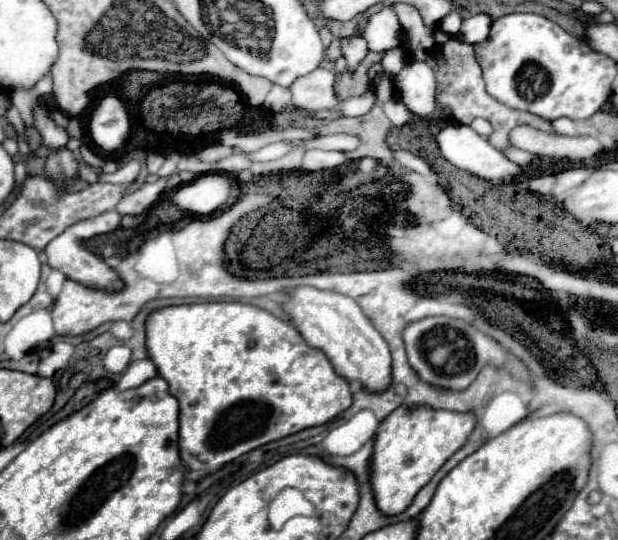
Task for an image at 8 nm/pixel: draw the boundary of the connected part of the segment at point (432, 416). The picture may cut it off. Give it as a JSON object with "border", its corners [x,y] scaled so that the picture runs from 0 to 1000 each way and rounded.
{"border":[[[642,756],[613,789],[604,811],[604,852],[597,852],[597,896],[607,937],[620,956],[642,956],[662,941],[675,911],[704,881],[704,874],[756,819],[769,793],[762,763],[723,763],[675,756],[668,763]]]}

